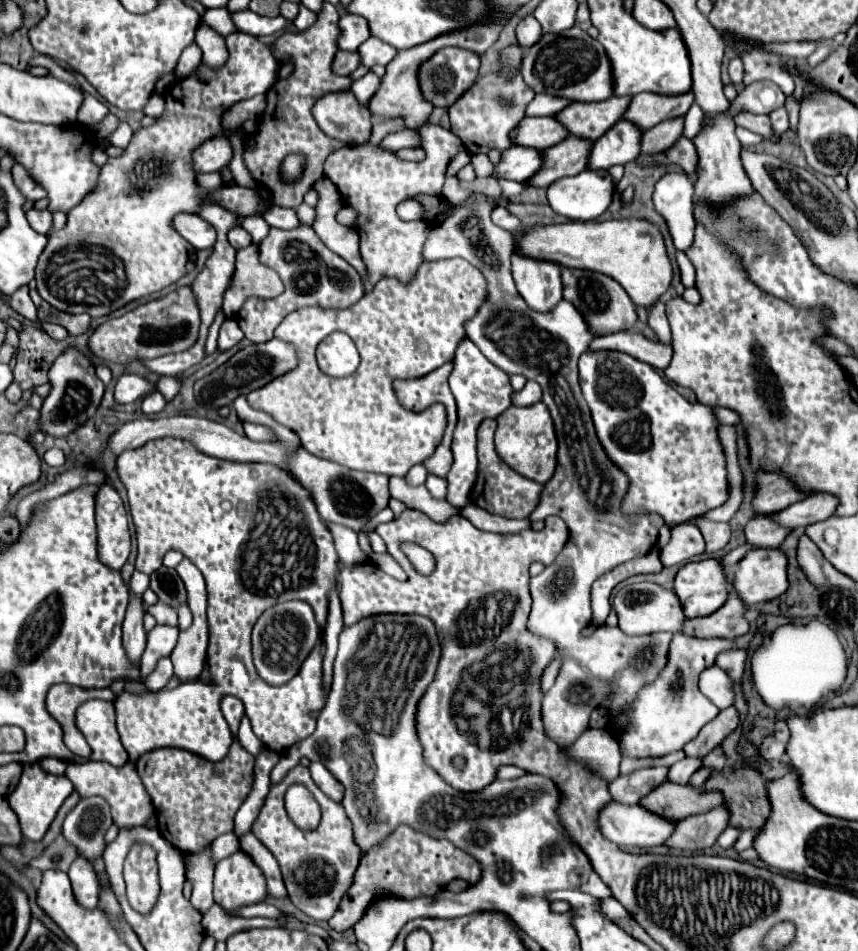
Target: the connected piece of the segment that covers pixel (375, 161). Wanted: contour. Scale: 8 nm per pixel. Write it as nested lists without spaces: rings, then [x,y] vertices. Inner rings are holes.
[[[426,122],[416,130],[421,146],[426,153],[421,162],[403,162],[397,160],[393,152],[383,152],[373,144],[365,146],[347,146],[333,152],[325,160],[325,176],[341,188],[341,196],[345,202],[357,208],[357,232],[361,238],[361,256],[367,264],[367,278],[363,281],[366,292],[370,292],[377,280],[381,278],[395,278],[401,284],[409,284],[417,268],[423,264],[423,246],[431,232],[431,226],[425,220],[417,222],[403,222],[395,214],[395,206],[419,194],[441,196],[445,182],[445,164],[463,150],[461,140],[453,136],[451,130],[445,130],[439,124]]]

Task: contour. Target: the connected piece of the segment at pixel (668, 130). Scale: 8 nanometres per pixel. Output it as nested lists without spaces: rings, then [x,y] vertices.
[[[683,118],[667,120],[645,130],[641,136],[641,154],[655,156],[669,150],[681,136],[681,132],[683,132]]]

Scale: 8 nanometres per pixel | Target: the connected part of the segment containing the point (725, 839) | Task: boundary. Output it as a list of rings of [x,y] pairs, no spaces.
[[[725,828],[725,830],[721,832],[721,836],[717,838],[717,846],[721,846],[721,848],[731,848],[731,846],[735,844],[737,836],[739,836],[739,830],[735,830],[735,828]]]

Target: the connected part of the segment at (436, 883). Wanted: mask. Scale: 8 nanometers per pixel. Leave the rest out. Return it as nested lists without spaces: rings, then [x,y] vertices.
[[[397,828],[397,832],[393,832],[393,836],[385,840],[385,844],[381,844],[381,848],[373,848],[373,852],[369,852],[369,856],[361,860],[355,872],[353,886],[349,888],[359,892],[347,892],[345,900],[329,920],[329,925],[338,932],[351,928],[361,918],[361,914],[375,896],[381,894],[395,894],[405,898],[433,896],[439,890],[443,890],[445,884],[453,878],[463,878],[469,884],[473,884],[475,880],[479,880],[479,874],[481,874],[479,864],[473,858],[465,856],[465,852],[461,852],[459,848],[453,848],[453,844],[449,844],[447,840],[433,840],[421,832]]]

